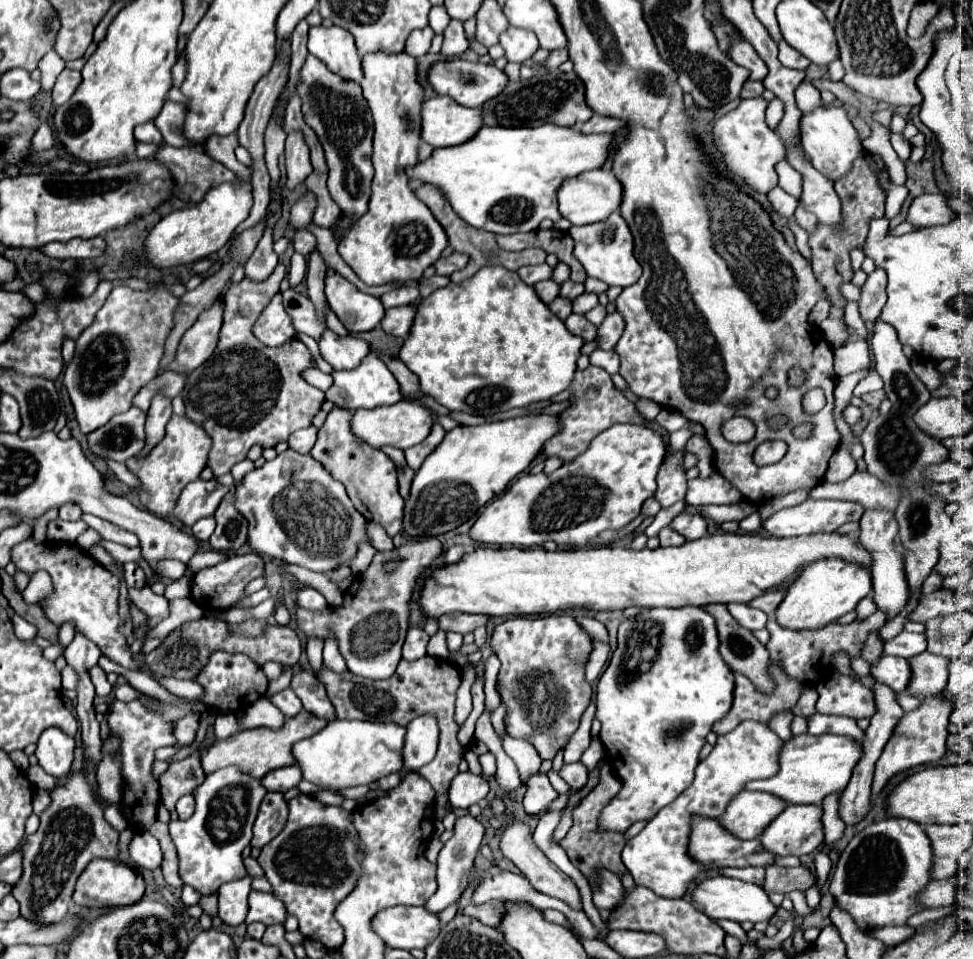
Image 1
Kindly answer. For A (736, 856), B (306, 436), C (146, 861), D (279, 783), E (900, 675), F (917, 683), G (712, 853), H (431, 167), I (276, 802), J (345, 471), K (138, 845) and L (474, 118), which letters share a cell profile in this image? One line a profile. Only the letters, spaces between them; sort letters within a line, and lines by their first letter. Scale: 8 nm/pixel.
A G
B
C K
D
E
F
H
I
J
L

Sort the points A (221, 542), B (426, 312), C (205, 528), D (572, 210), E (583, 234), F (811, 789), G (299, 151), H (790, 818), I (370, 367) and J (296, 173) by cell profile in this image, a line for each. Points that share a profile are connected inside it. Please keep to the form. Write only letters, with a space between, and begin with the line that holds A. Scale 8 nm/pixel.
A
B
C
D
E
F
G J
H
I

